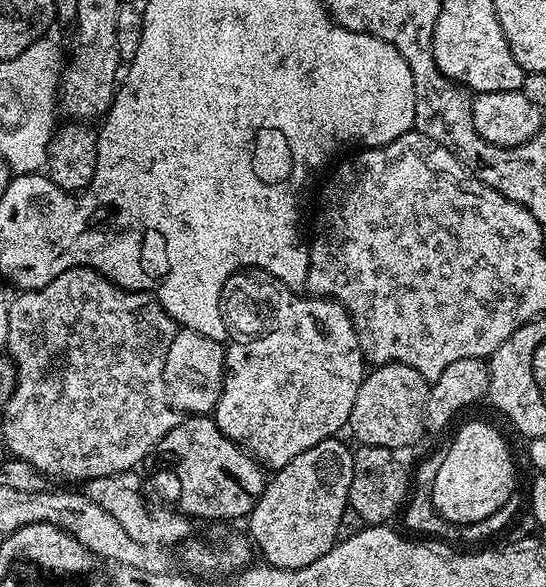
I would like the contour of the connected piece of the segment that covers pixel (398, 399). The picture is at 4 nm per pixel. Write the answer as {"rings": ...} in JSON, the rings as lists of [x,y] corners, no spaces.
{"rings":[[[379,364],[371,367],[369,371],[363,375],[360,390],[356,390],[356,402],[352,402],[352,414],[350,415],[350,423],[348,432],[358,439],[359,445],[367,444],[368,446],[380,446],[391,450],[399,450],[398,448],[406,448],[409,444],[414,444],[418,440],[418,435],[424,432],[425,404],[428,402],[430,392],[430,384],[424,378],[424,374],[420,374],[420,370],[412,370],[412,366],[404,366],[403,364]]]}

